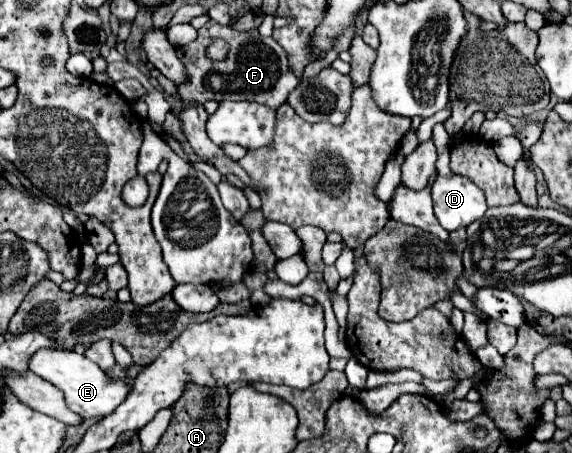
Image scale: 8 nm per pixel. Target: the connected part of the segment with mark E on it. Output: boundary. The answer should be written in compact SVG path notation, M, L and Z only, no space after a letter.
M40 349L38 353L32 355L28 367L30 367L32 373L36 373L42 379L56 385L66 395L68 407L72 411L80 413L84 419L88 419L88 417L100 417L102 419L108 413L114 413L116 407L132 391L132 385L128 385L124 379L118 379L118 377L112 377L112 375L104 373L94 361L86 359L84 355L80 355L76 351L68 351L68 349L66 351Z

